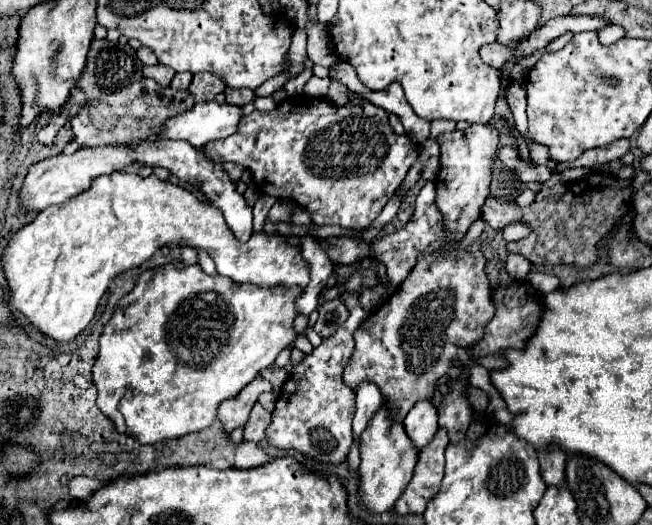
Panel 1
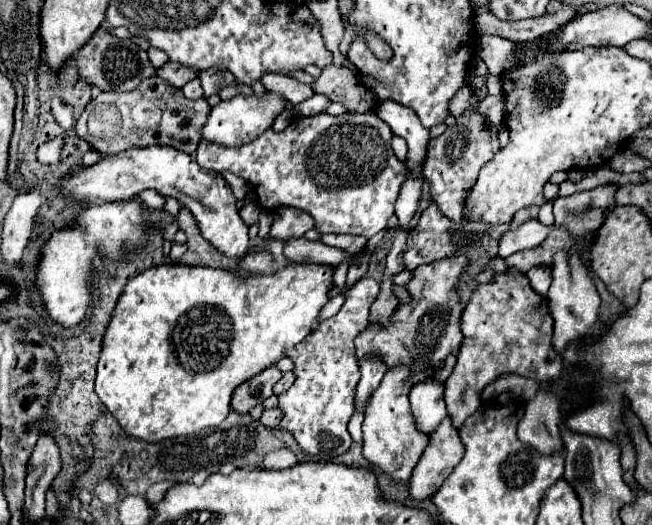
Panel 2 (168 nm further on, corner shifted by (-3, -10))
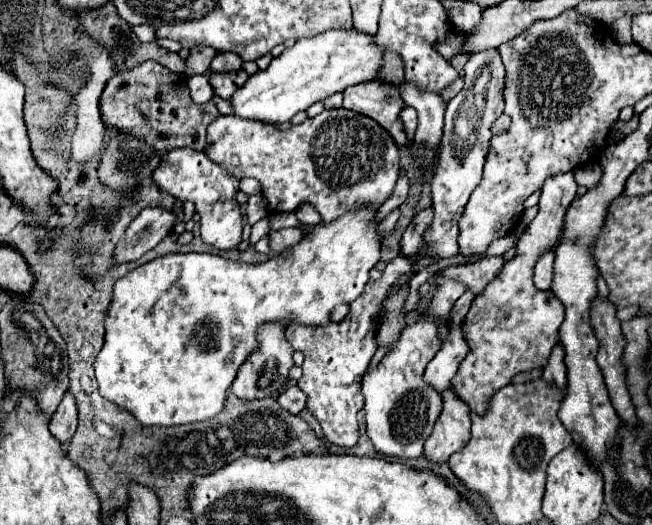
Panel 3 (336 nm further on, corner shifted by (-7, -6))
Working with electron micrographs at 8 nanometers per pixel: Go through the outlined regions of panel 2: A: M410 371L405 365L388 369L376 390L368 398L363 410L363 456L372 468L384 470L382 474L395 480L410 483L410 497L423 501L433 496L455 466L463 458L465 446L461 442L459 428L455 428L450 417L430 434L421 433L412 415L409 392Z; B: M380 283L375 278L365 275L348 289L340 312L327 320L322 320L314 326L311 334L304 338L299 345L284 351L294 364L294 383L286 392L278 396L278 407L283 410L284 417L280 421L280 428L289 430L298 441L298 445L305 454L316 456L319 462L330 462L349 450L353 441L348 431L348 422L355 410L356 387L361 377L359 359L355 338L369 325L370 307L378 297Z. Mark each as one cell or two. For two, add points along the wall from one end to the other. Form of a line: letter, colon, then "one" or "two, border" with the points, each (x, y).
A: two, border (429, 434), (428, 442), (415, 463), (409, 481)
B: one

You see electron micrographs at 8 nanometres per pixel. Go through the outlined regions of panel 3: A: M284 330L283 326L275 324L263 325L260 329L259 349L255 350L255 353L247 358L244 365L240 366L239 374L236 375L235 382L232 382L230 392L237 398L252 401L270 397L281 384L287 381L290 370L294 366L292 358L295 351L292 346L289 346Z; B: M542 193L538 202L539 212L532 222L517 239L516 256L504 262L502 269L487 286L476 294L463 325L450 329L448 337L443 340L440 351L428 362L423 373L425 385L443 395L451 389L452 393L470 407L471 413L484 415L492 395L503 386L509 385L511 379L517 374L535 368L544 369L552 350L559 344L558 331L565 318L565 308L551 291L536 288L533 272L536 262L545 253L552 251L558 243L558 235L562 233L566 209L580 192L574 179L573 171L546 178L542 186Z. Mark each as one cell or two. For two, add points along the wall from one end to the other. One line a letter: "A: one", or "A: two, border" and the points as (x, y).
A: one
B: two, border (460, 326), (468, 349), (451, 378), (451, 388)

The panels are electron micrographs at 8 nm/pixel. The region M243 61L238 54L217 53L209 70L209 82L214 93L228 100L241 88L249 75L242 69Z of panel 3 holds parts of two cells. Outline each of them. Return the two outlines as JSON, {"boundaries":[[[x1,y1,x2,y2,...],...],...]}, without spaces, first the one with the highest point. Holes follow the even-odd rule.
{"boundaries":[[[217,53,209,66,208,75,240,70,240,68,242,68,242,65,243,61,241,61,238,54]],[[240,68,240,70,232,72,209,75,209,82,218,97,228,100,238,88,244,85,248,78,249,75,244,69]]]}

